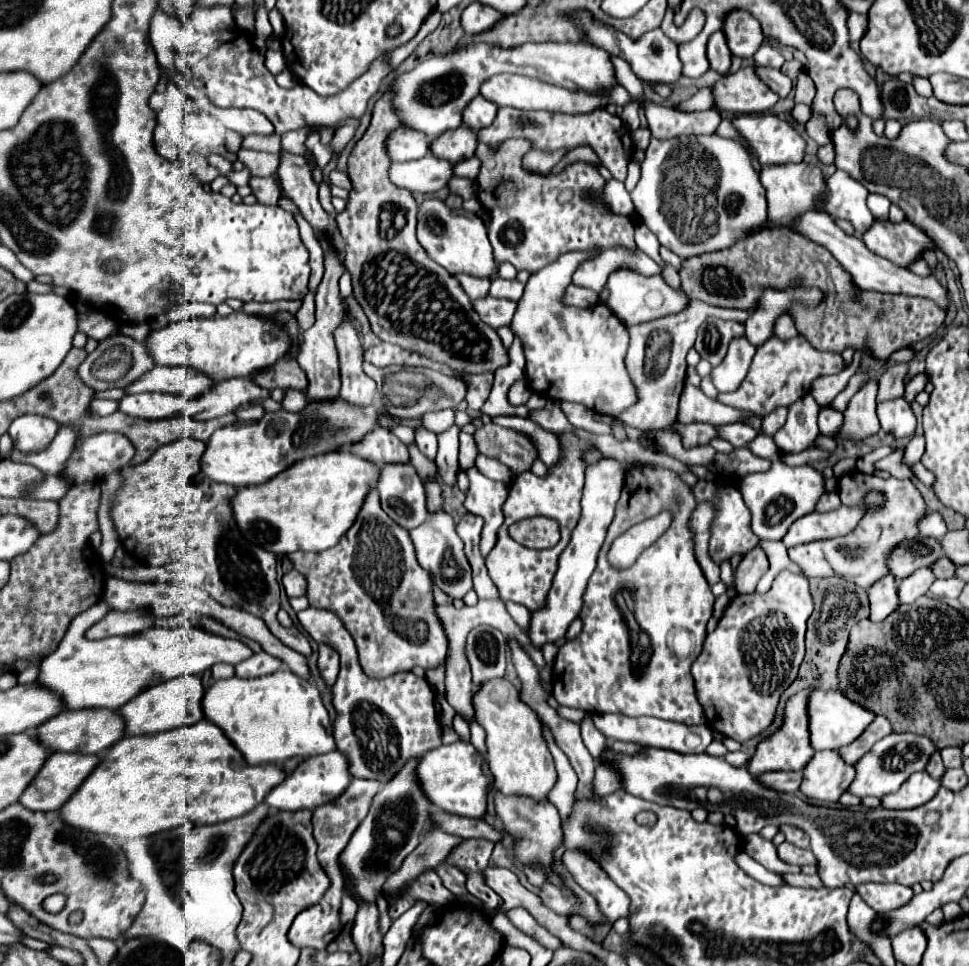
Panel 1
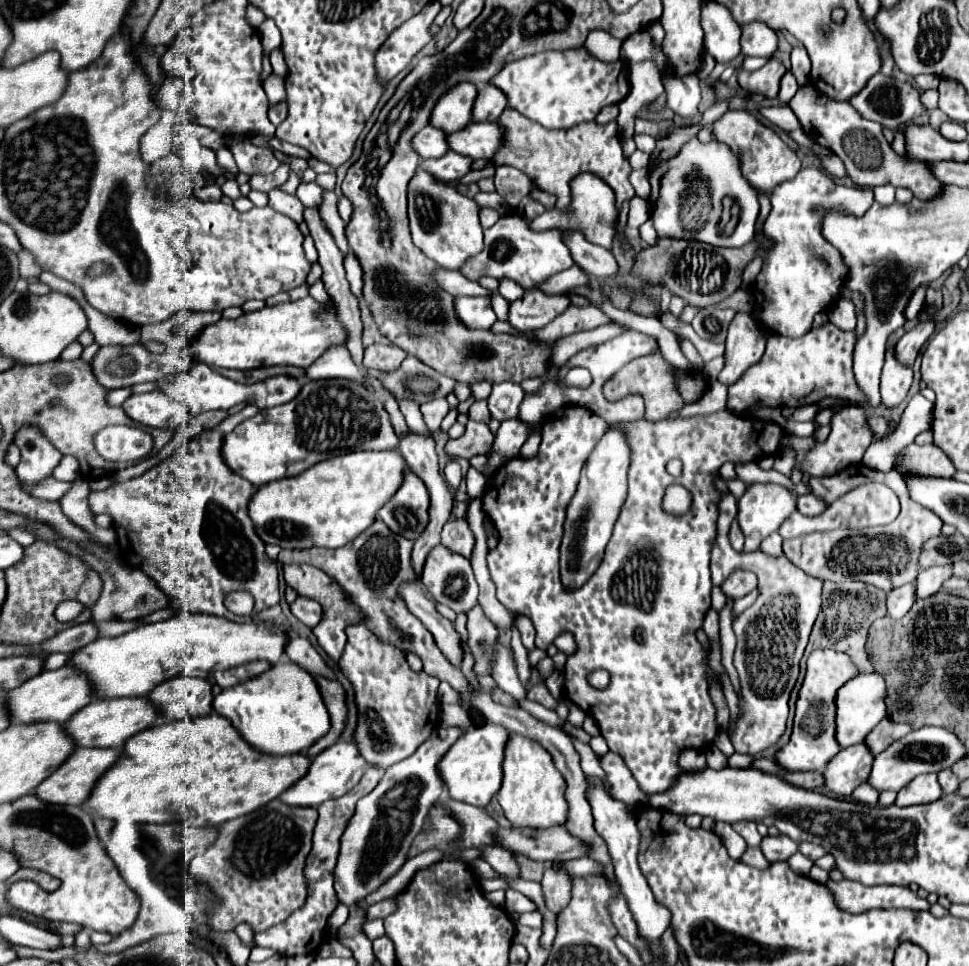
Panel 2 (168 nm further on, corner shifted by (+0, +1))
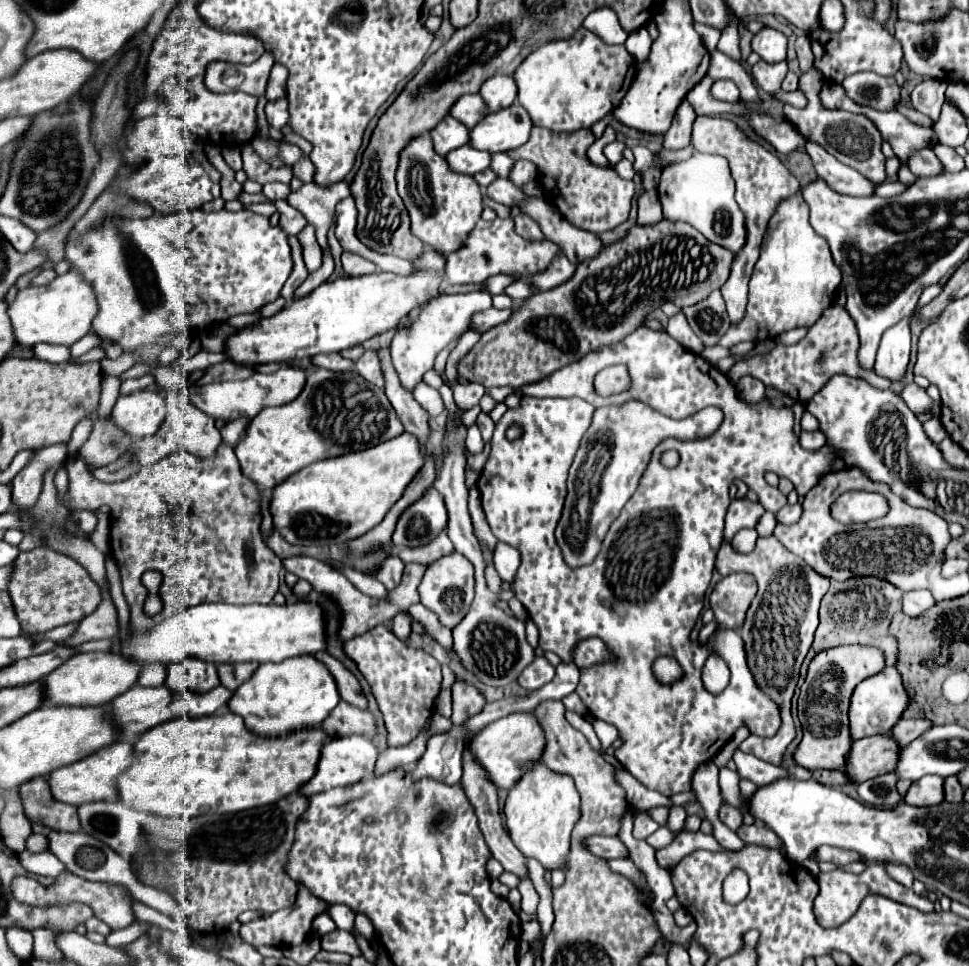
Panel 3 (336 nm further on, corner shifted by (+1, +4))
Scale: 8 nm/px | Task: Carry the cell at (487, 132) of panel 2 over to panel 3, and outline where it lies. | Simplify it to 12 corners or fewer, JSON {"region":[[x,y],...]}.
{"region":[[518,105],[486,115],[470,145],[498,153],[524,145],[532,121]]}

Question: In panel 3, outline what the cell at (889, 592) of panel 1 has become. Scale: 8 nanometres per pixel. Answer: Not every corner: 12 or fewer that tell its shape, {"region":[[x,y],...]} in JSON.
{"region":[[926,589],[902,595],[902,613],[916,617],[934,605]]}

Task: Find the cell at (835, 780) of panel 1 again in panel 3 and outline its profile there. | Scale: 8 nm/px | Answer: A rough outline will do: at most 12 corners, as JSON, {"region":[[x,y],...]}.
{"region":[[890,735],[858,739],[844,773],[862,783],[894,771],[900,747]]}

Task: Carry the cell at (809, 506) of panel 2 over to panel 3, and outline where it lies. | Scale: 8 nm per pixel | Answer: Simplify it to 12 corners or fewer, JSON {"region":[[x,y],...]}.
{"region":[[786,505],[778,513],[778,523],[796,523],[802,505]]}

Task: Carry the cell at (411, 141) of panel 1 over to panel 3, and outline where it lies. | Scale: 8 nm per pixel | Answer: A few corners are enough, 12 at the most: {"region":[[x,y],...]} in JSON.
{"region":[[446,115],[430,137],[438,155],[468,143],[468,129]]}

